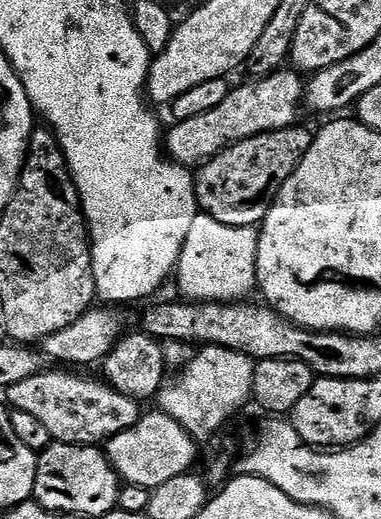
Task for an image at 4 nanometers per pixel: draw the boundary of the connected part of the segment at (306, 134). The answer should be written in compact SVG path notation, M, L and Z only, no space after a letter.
M295 126L249 136L225 148L197 169L194 189L199 209L205 215L237 228L254 228L261 225L266 212L274 203L274 196L308 154L312 139L311 129Z

